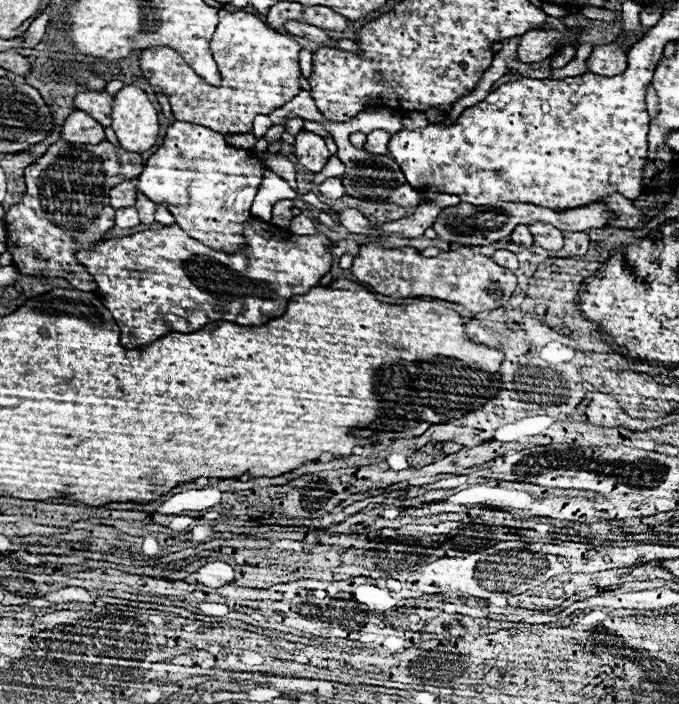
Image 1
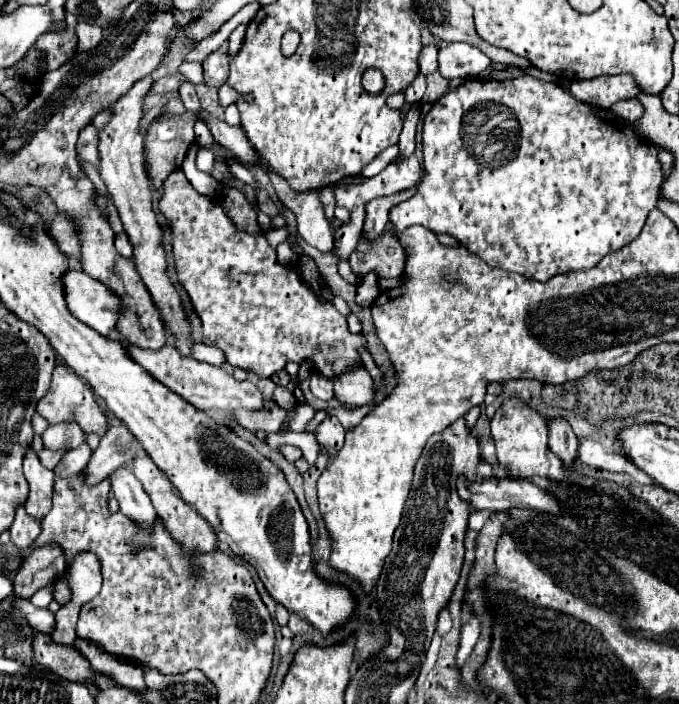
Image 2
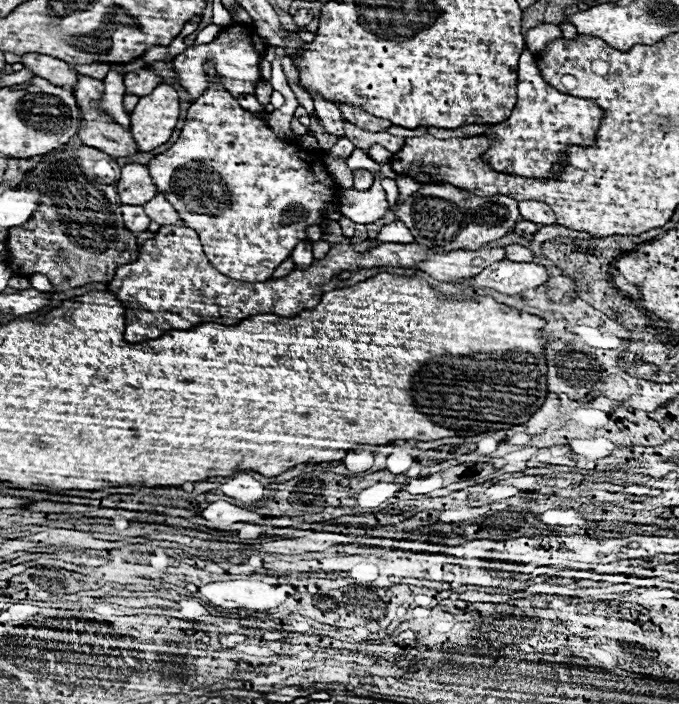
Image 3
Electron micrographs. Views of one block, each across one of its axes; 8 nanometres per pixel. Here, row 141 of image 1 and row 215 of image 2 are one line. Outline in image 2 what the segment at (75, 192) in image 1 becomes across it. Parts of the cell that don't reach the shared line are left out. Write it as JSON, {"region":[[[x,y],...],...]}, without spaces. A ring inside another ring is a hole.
{"region":[[[58,214],[54,218],[54,222],[50,226],[50,234],[58,242],[60,250],[64,250],[72,258],[80,258],[80,242],[76,238],[76,230],[74,230],[72,222],[68,222],[68,218],[64,214]]]}

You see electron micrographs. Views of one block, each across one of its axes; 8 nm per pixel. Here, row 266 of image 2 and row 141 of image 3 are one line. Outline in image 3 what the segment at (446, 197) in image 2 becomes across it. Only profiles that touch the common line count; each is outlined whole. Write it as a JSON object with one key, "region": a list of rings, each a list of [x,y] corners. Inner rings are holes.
{"region":[[[524,50],[518,64],[518,102],[508,120],[486,132],[492,138],[492,148],[482,156],[494,170],[524,178],[550,178],[562,168],[560,154],[566,146],[590,146],[594,142],[602,110],[584,98],[552,90],[536,68],[534,54]]]}

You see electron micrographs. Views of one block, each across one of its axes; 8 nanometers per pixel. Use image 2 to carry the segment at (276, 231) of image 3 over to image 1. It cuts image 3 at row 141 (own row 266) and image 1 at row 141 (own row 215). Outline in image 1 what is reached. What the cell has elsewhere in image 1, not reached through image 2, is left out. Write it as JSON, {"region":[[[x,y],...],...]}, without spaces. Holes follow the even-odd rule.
{"region":[[[176,120],[164,144],[146,160],[136,184],[138,192],[168,208],[176,224],[192,238],[214,250],[236,252],[244,248],[244,222],[252,216],[250,206],[262,184],[262,166],[250,150],[228,146],[222,134]]]}

